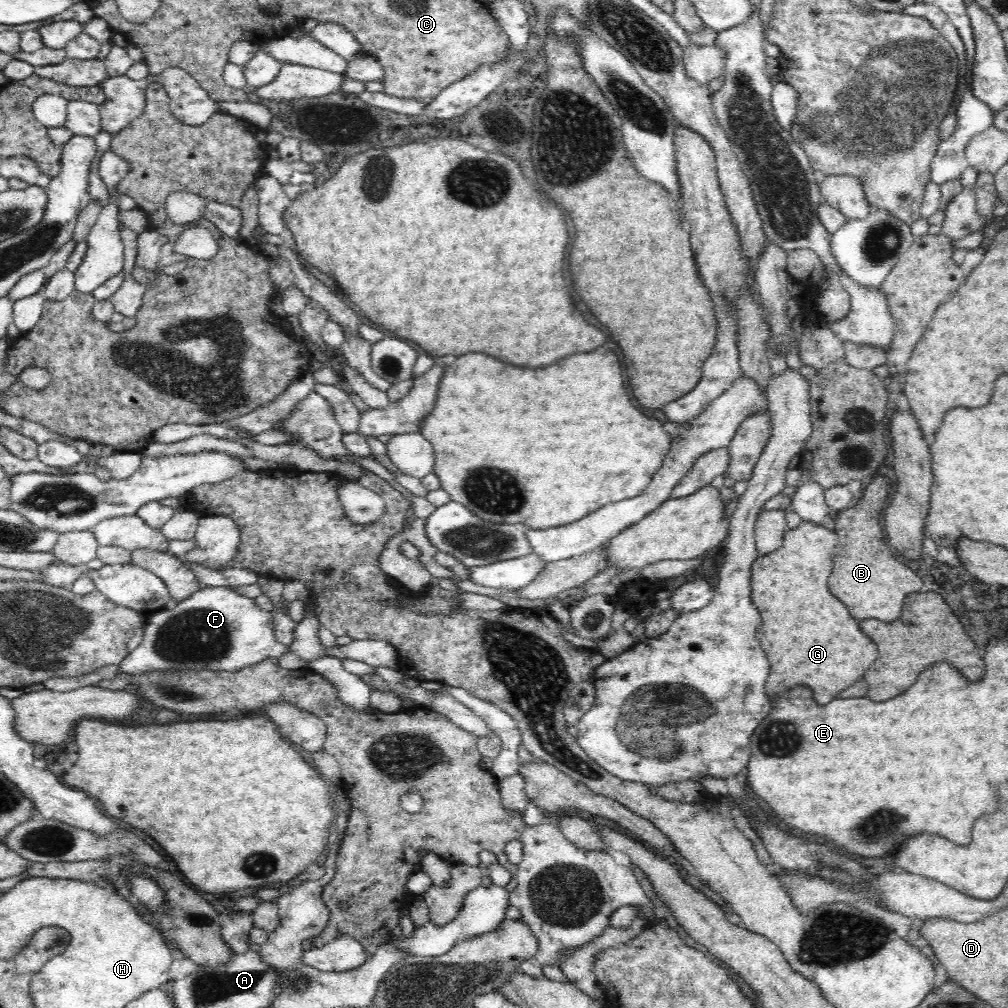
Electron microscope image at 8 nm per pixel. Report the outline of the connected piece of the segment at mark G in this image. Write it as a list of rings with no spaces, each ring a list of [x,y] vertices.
[[[802,521],[794,530],[787,530],[782,546],[774,552],[756,557],[751,568],[752,602],[760,610],[762,626],[758,638],[762,650],[770,660],[770,676],[766,682],[766,694],[778,694],[790,686],[812,686],[814,698],[820,706],[832,702],[842,690],[858,682],[868,666],[876,660],[876,644],[860,632],[858,622],[850,616],[848,608],[836,600],[828,590],[828,578],[834,564],[834,550],[839,538],[835,531],[830,531],[823,524]]]

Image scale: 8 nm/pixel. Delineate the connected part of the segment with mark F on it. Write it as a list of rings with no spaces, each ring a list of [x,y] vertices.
[[[205,586],[191,597],[179,602],[172,610],[166,608],[147,614],[144,638],[119,664],[119,672],[144,674],[144,672],[168,672],[176,670],[215,670],[216,672],[236,672],[258,664],[269,658],[280,658],[286,651],[292,651],[276,639],[272,612],[256,605],[248,598],[229,586]]]

